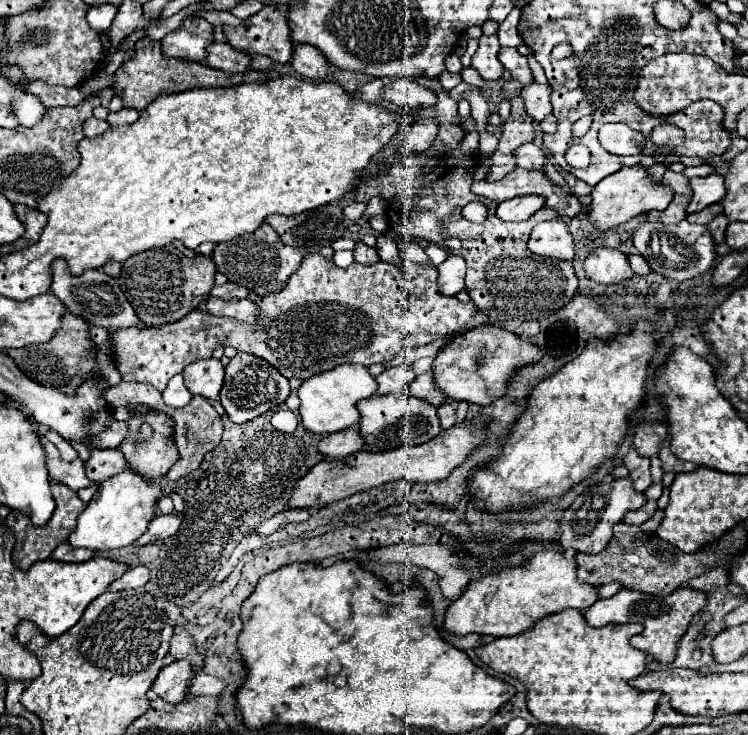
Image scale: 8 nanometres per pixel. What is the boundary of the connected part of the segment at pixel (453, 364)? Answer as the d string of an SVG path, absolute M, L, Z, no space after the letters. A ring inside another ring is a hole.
M481 325L451 339L435 357L433 377L435 385L449 397L475 405L491 405L495 399L507 393L507 383L511 375L525 365L537 363L541 359L539 347L529 343L529 339L509 333L495 325Z

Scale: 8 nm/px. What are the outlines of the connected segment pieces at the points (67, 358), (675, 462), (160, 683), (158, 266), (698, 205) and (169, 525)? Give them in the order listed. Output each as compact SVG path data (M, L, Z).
M67 313L63 317L63 327L55 333L55 339L51 339L51 343L43 343L43 345L35 345L35 347L23 347L23 349L15 349L15 351L5 351L15 363L17 367L29 375L29 379L33 379L35 383L53 387L57 391L63 391L67 395L75 395L79 385L85 383L87 379L103 379L103 375L99 373L97 367L97 357L95 357L95 343L89 335L89 323L85 319L79 317L71 317L71 313Z
M663 443L663 445L661 445L661 449L659 449L659 459L661 459L661 469L663 469L663 473L667 473L667 471L681 473L681 471L695 471L695 469L697 469L695 463L687 463L687 461L681 461L681 459L673 457L671 451L669 451L669 443Z
M173 661L171 665L163 667L159 673L153 691L161 697L167 699L169 703L179 703L187 697L189 681L195 677L195 669L189 661Z
M159 247L137 257L131 257L121 267L119 287L127 295L127 301L147 325L165 325L183 319L187 313L197 309L215 285L215 263L211 257L197 255L187 259L179 249Z
M711 173L707 177L697 177L697 179L689 179L691 183L691 191L693 191L693 197L687 205L687 215L689 213L697 213L713 203L719 203L725 195L725 183L723 183L723 177L717 175L717 173Z
M157 515L151 523L149 523L149 531L145 531L133 545L147 545L147 543L155 543L159 539L167 539L171 535L177 533L179 525L183 523L183 515Z

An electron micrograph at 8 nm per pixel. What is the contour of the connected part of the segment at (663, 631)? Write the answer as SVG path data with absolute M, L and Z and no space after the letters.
M679 587L667 597L647 595L633 589L621 589L609 599L599 599L587 609L587 623L593 627L603 627L607 623L643 623L645 631L631 639L631 645L649 653L661 665L669 665L677 657L677 643L685 635L693 615L697 615L707 605L707 595L691 587Z

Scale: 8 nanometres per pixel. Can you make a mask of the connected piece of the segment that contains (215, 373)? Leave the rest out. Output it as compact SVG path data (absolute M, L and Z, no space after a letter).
M203 359L193 363L183 371L185 387L191 395L199 395L203 399L219 399L219 391L223 385L223 365L219 359Z

